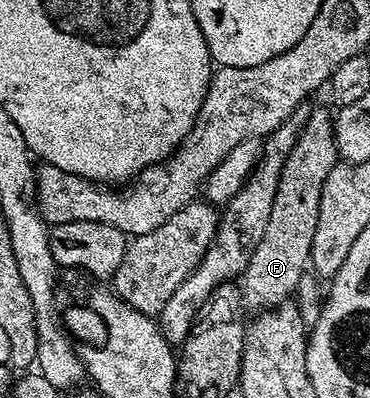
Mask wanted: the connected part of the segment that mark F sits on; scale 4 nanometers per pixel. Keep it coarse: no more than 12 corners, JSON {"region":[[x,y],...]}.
{"region":[[311,108],[240,278],[251,310],[287,304],[306,269],[320,191],[339,161]]}

